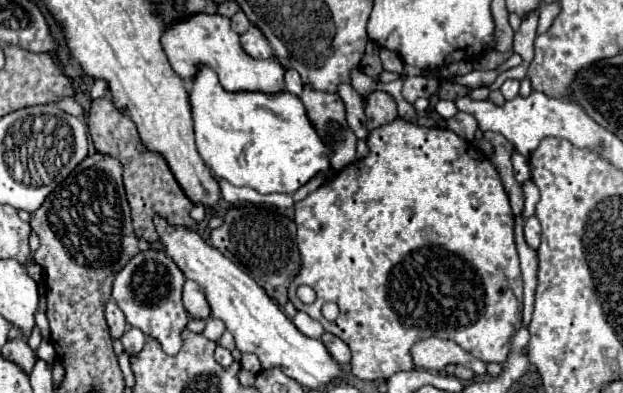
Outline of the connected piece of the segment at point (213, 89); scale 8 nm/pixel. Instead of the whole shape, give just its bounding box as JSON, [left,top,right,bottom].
[190,65,332,195]

